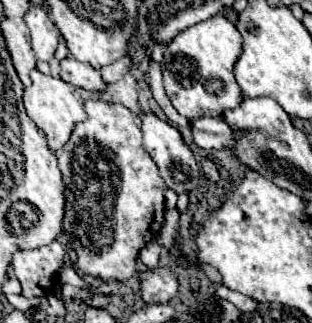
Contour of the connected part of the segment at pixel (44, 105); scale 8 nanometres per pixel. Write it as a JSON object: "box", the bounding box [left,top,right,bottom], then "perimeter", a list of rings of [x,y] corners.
{"box":[23,70,85,152],"perimeter":[[[39,70],[31,72],[31,80],[33,84],[29,88],[25,88],[23,92],[23,104],[27,110],[27,116],[47,134],[49,146],[57,152],[65,146],[65,142],[69,140],[73,128],[77,122],[85,120],[85,110],[83,110],[83,100],[79,100],[73,94],[71,84],[63,82],[61,78],[53,78],[47,74],[41,74]]]}

